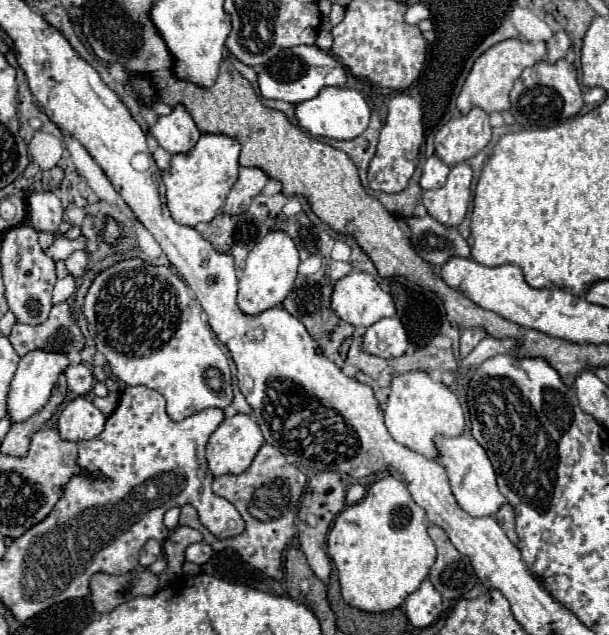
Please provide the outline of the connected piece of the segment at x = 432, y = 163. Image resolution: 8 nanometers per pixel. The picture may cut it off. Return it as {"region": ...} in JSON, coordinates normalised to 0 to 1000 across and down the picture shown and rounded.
{"region":[[[718,244],[701,247],[698,263],[695,263],[695,276],[691,276],[691,298],[711,298],[711,294],[724,294],[724,288],[731,288],[734,276],[737,276],[737,260],[731,260]]]}

